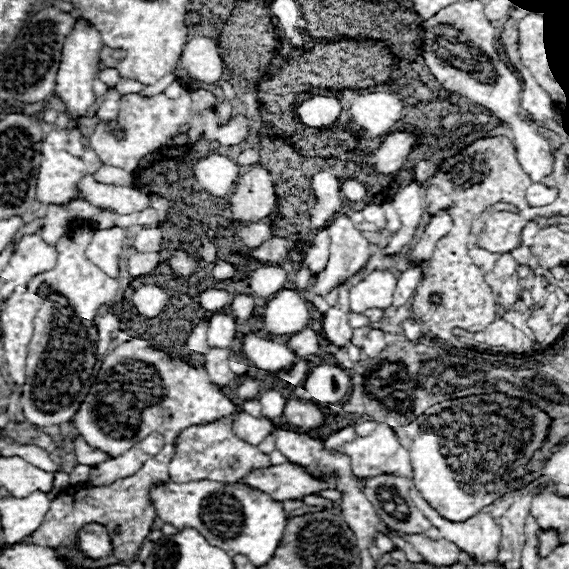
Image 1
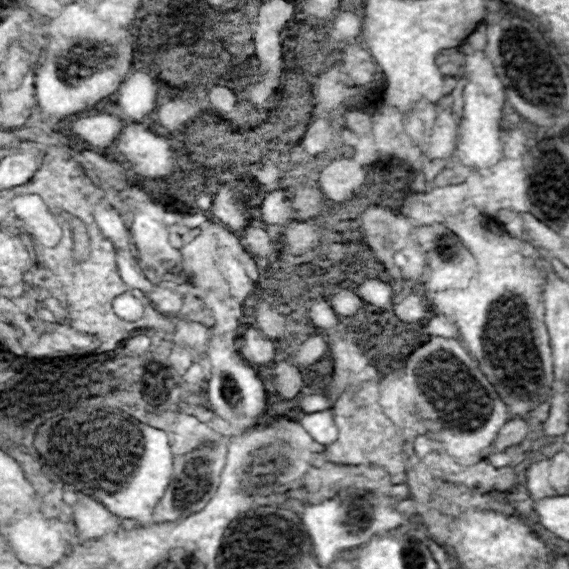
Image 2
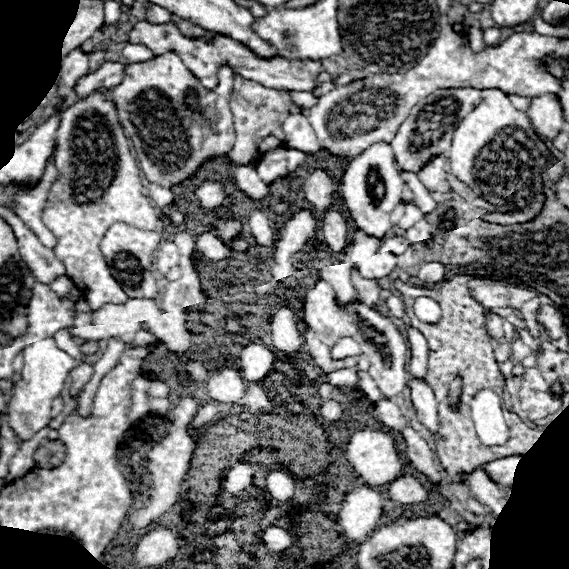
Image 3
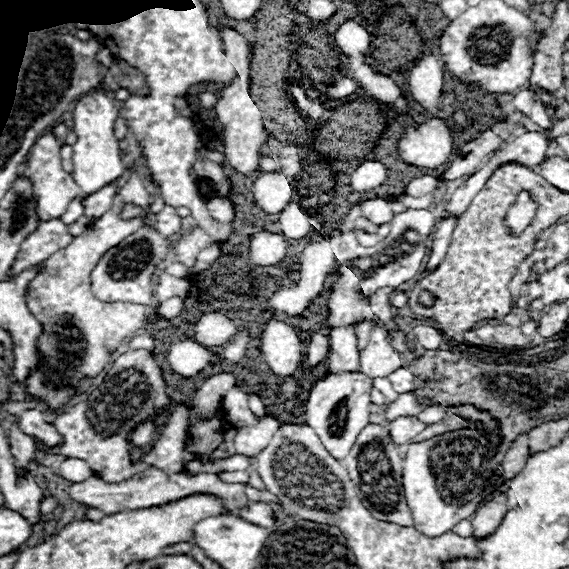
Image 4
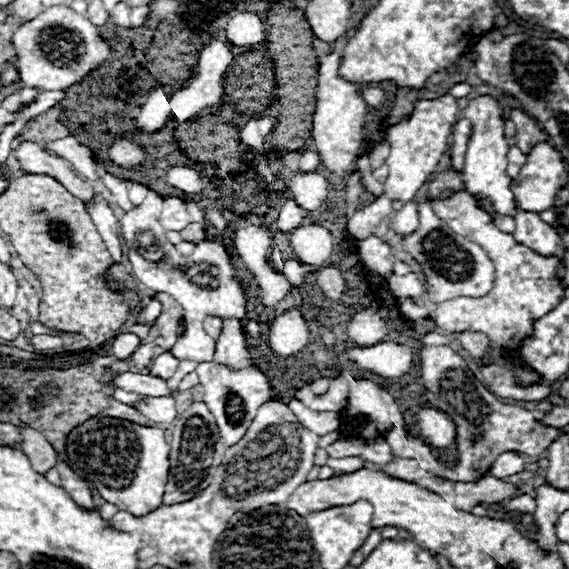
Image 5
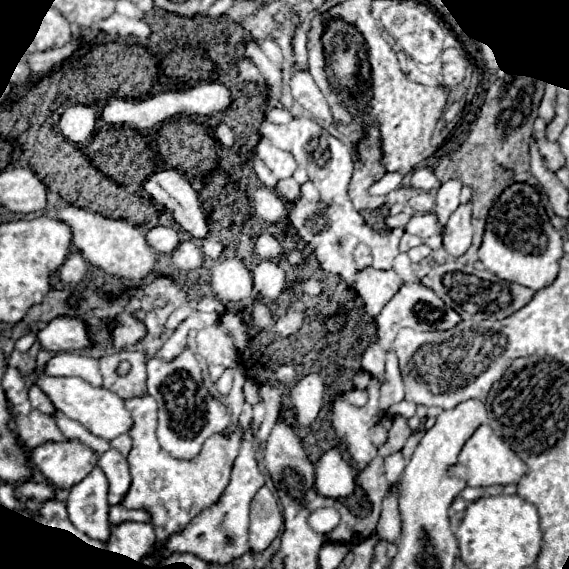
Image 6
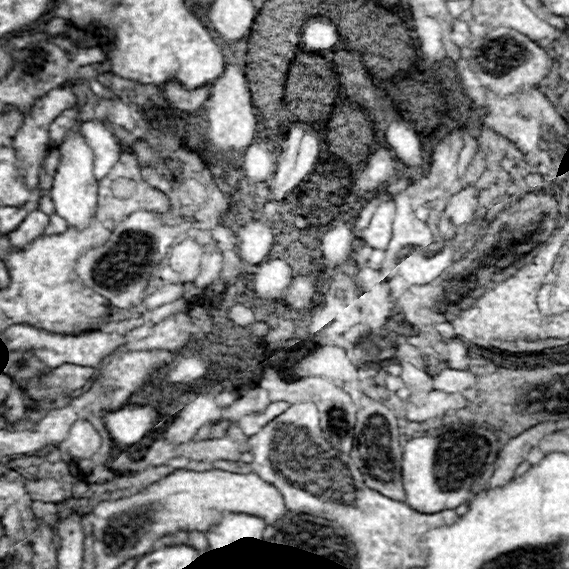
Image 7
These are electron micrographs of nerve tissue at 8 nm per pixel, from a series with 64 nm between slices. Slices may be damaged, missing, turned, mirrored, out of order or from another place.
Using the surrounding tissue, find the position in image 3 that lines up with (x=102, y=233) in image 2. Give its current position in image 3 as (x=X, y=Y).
(x=432, y=390)

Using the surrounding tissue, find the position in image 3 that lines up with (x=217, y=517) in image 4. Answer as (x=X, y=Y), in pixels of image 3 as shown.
(x=286, y=47)

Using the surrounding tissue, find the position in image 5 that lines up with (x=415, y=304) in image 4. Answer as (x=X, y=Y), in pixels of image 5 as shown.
(x=140, y=308)

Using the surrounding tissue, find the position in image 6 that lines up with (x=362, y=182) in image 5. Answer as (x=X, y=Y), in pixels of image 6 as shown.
(x=154, y=297)

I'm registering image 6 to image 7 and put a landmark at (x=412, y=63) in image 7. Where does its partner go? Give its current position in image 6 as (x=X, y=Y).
(x=148, y=55)

